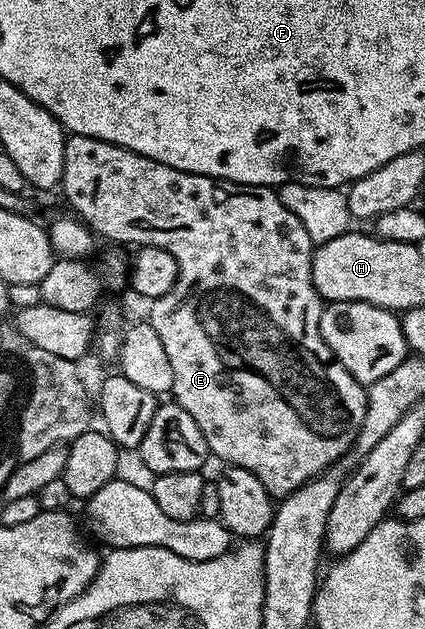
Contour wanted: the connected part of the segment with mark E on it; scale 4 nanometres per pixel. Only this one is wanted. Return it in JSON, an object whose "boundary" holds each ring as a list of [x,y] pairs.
{"boundary":[[[70,135],[65,142],[63,178],[59,188],[60,191],[65,191],[70,206],[74,208],[70,209],[98,237],[106,236],[107,239],[114,240],[117,243],[114,245],[117,246],[133,244],[132,246],[142,248],[162,248],[177,260],[179,274],[175,286],[148,305],[147,322],[155,330],[155,334],[159,334],[160,340],[163,341],[163,351],[171,362],[172,399],[179,406],[183,406],[183,410],[187,410],[191,418],[195,418],[199,430],[203,430],[203,438],[207,438],[210,453],[214,457],[218,456],[222,460],[220,462],[222,465],[234,464],[243,466],[243,470],[251,470],[251,474],[255,474],[255,478],[263,482],[270,496],[284,498],[299,490],[308,480],[314,480],[320,472],[326,472],[342,456],[350,455],[355,438],[361,433],[367,410],[366,389],[335,358],[327,342],[323,342],[319,330],[323,301],[315,290],[315,282],[311,278],[315,245],[311,234],[307,234],[303,222],[299,222],[299,218],[295,218],[295,214],[291,214],[291,210],[287,210],[287,206],[279,202],[272,187],[264,184],[236,184],[230,180],[217,180],[213,176],[200,176],[175,170],[171,166],[163,166],[163,162],[155,162],[123,146],[115,146],[111,142],[103,142],[90,136]]]}

